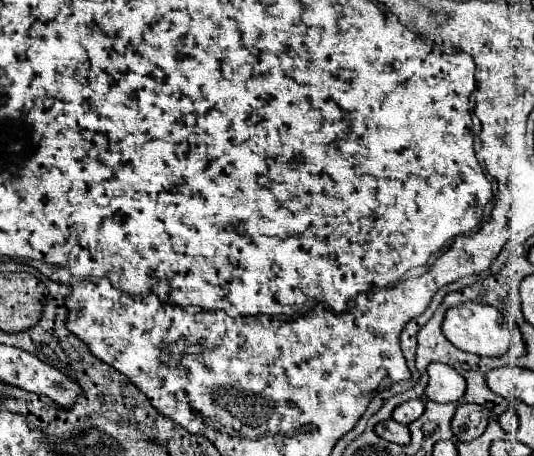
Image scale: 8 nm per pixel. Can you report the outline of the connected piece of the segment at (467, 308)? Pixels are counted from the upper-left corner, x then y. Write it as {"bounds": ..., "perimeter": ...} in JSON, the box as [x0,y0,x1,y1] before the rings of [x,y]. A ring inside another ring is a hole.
{"bounds":[443,301,513,357],"perimeter":[[[467,301],[461,305],[451,307],[445,313],[443,319],[443,335],[461,351],[467,353],[477,353],[477,355],[485,355],[485,357],[499,357],[505,355],[513,343],[513,335],[511,329],[507,327],[503,315],[491,307],[491,305],[481,305],[475,301]]]}

